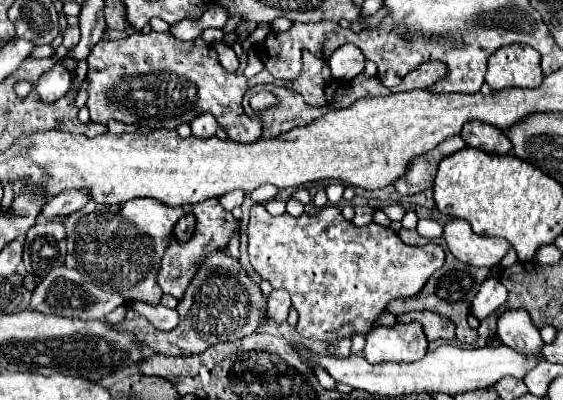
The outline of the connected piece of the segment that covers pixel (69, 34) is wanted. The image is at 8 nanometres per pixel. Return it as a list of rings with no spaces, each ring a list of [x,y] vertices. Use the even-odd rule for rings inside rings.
[[[67,27],[63,33],[63,47],[73,49],[79,43],[79,29],[77,27]]]

